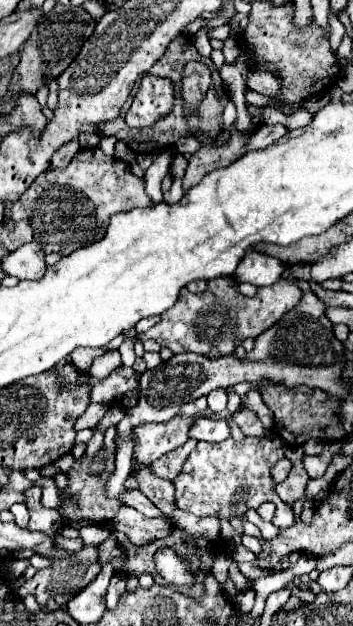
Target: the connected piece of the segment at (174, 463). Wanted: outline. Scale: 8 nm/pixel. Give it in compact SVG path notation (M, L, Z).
M193 438L188 439L179 448L176 448L174 452L166 454L164 458L158 458L154 464L150 464L150 468L154 470L154 474L158 474L160 478L166 478L166 480L172 480L176 478L176 474L180 474L180 466L184 464L184 458L194 450L194 446L198 443Z

